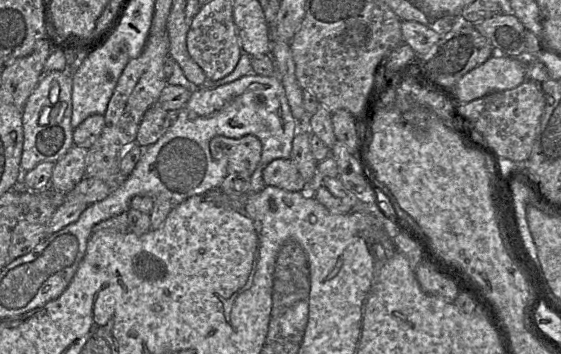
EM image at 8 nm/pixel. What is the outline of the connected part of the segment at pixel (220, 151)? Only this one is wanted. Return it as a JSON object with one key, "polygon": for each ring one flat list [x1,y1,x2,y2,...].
{"polygon":[[250,134,239,139,215,136,209,148,213,159,227,157,228,174,239,173,251,177,261,160,262,143]]}

